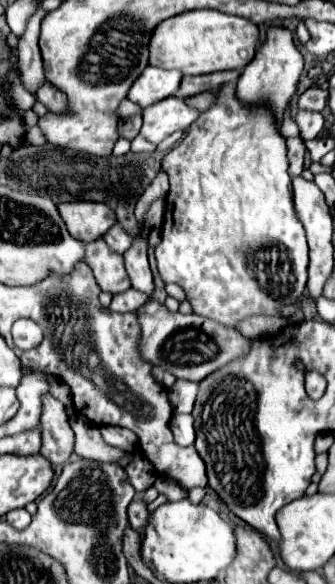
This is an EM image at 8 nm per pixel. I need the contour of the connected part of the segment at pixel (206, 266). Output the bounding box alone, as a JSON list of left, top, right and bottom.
[154,84,308,326]

